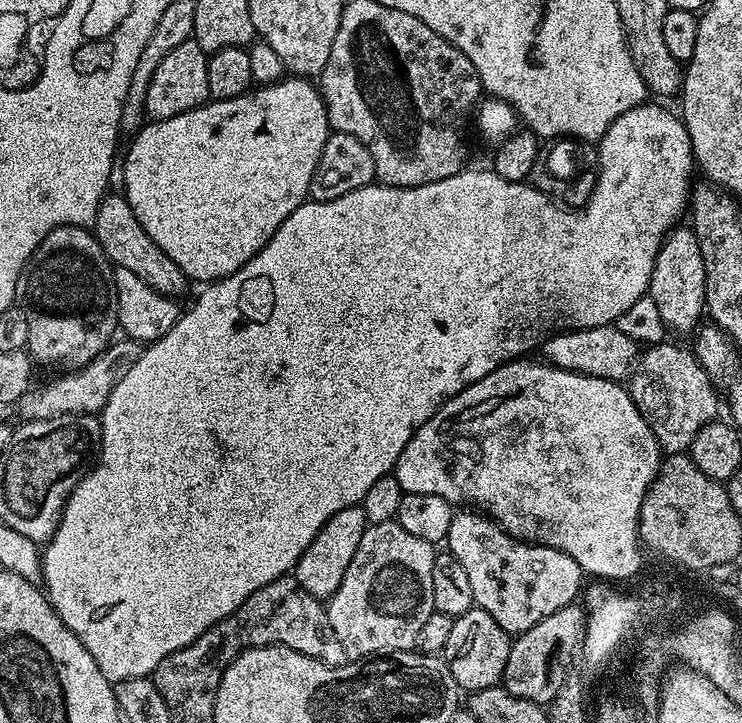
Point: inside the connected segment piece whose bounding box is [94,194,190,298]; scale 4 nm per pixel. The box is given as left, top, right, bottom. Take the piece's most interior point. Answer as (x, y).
(127, 246)

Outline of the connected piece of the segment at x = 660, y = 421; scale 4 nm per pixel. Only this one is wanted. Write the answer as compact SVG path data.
M668 343L653 344L639 353L626 387L661 449L668 454L684 454L691 449L694 434L708 421L717 419L718 393L706 370L696 361L696 353Z

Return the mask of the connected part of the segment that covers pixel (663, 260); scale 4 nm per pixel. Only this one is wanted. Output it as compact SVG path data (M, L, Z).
M677 226L669 232L664 244L658 250L652 277L648 283L647 295L652 297L658 314L662 314L665 329L676 332L695 333L706 312L706 266L702 262L702 250L691 227Z

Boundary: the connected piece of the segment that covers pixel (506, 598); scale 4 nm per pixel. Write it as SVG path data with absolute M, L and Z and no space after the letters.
M460 510L453 515L446 548L466 569L466 578L470 578L470 590L474 590L475 607L486 610L486 614L490 614L490 618L494 618L494 622L498 622L498 626L502 626L502 630L509 634L530 630L530 626L538 626L542 618L550 618L550 614L573 603L577 599L576 595L581 595L586 580L585 573L580 571L578 562L574 562L570 554L557 548L547 548L544 544L518 540L495 520L476 510Z

